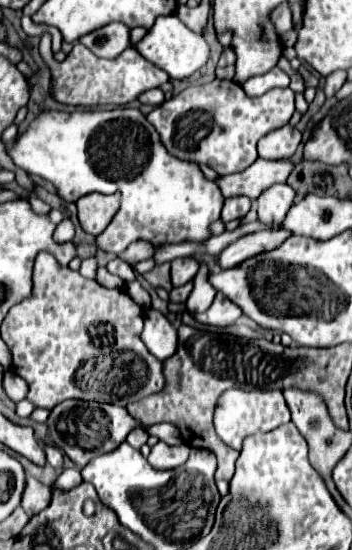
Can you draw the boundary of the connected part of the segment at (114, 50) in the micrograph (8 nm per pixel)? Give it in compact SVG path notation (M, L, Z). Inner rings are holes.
M109 23L101 29L95 29L87 35L83 35L79 41L91 49L97 57L105 57L105 59L113 59L117 55L121 55L129 45L129 27L123 23Z

